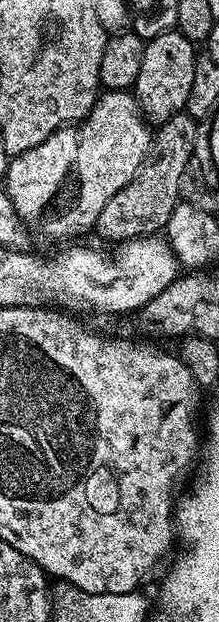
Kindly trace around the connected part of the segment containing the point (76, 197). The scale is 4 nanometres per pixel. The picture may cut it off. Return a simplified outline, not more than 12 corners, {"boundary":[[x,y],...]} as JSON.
{"boundary":[[110,90],[72,128],[55,191],[66,232],[90,230],[151,149],[128,90]]}

